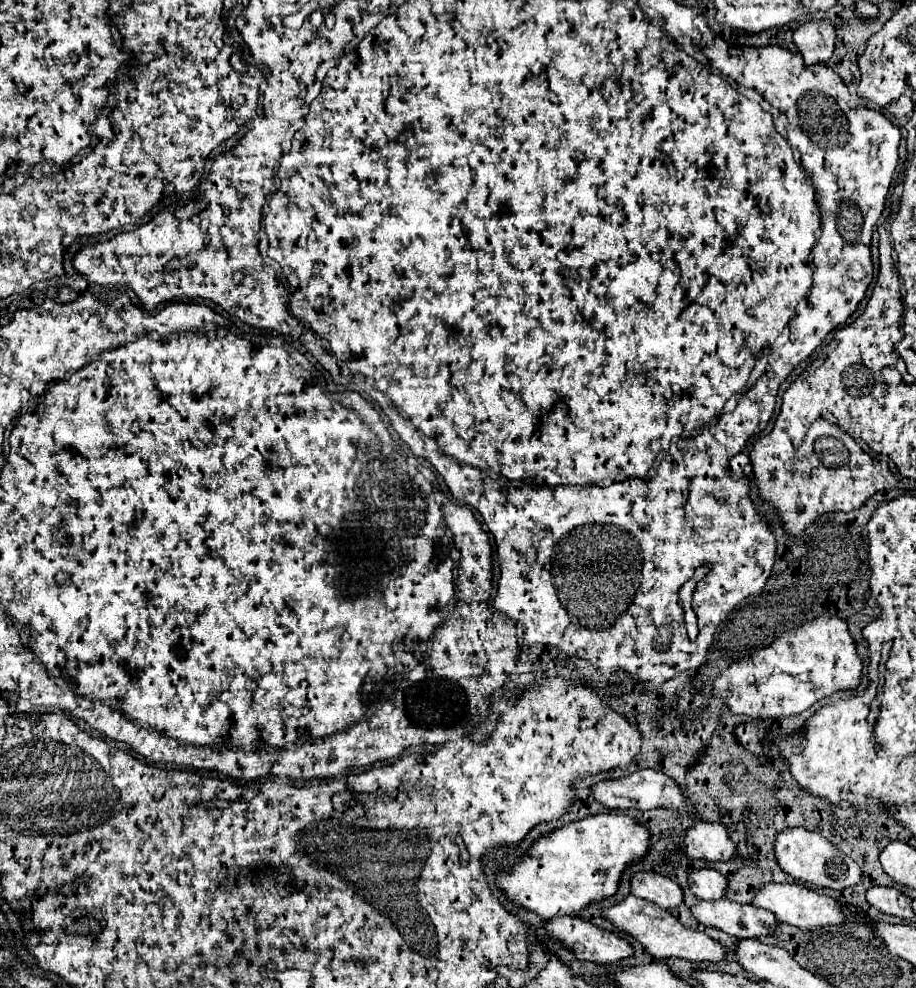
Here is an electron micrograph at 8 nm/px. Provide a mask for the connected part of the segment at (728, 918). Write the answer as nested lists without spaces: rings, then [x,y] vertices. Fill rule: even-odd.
[[[727,899],[699,901],[693,909],[699,923],[721,929],[737,939],[757,939],[761,935],[773,935],[779,921],[767,909],[751,905],[739,905]]]

